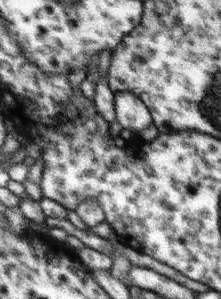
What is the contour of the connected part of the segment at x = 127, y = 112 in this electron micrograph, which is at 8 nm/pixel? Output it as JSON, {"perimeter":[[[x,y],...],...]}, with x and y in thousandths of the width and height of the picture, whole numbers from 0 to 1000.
{"perimeter":[[[597,304],[529,311],[520,348],[529,398],[561,431],[624,445],[701,415],[692,375],[615,311]]]}

